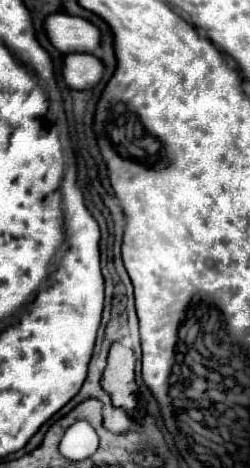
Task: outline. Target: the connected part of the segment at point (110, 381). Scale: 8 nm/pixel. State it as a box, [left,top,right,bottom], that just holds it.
[102,343,138,401]

